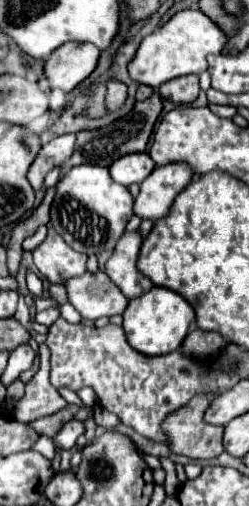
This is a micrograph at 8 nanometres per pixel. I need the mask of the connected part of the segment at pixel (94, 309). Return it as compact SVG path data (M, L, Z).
M103 271L71 277L65 283L69 303L81 313L83 319L95 321L99 317L121 315L127 307L127 297L115 287Z

